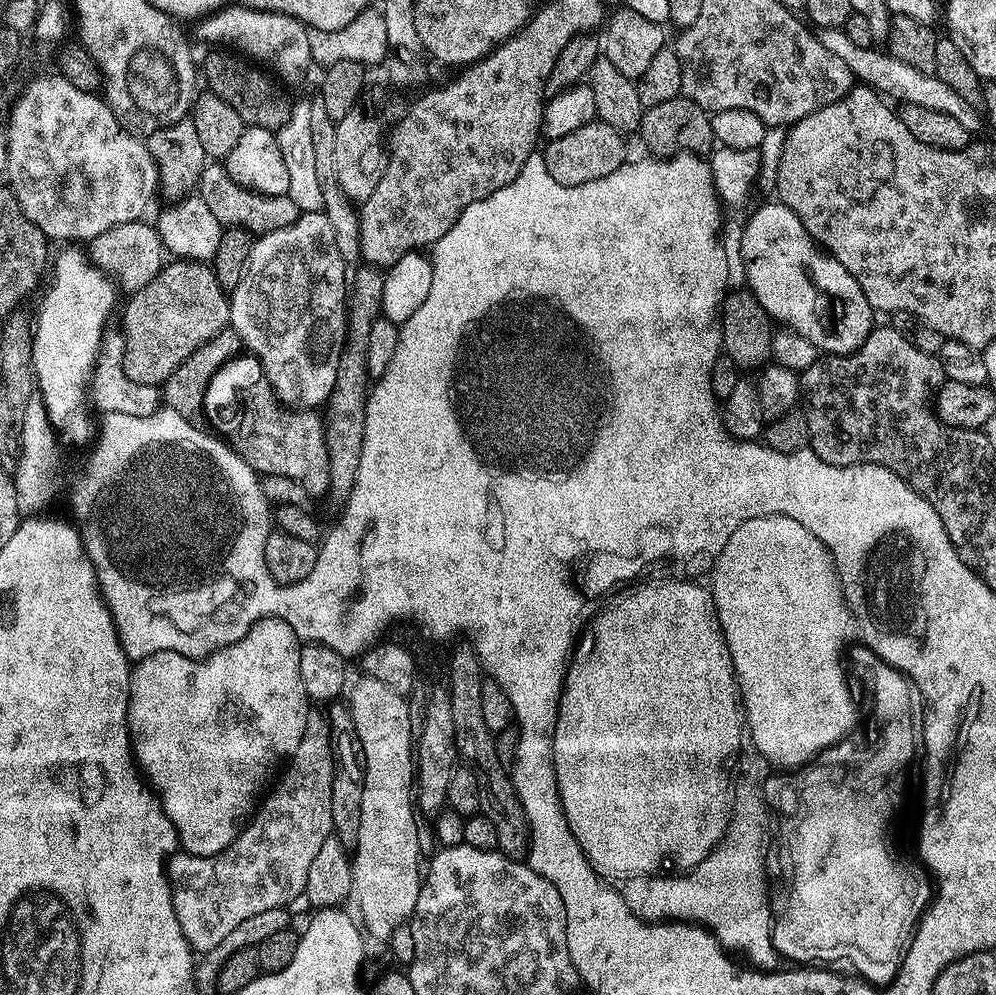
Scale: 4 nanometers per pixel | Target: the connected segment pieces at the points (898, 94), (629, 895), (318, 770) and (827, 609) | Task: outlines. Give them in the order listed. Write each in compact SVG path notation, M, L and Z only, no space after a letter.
M821 28L818 35L822 46L826 46L830 54L838 54L838 58L846 62L853 77L861 85L876 89L881 96L896 102L926 106L930 110L942 110L942 114L950 114L958 118L958 122L969 126L975 125L976 116L978 120L977 109L971 108L962 98L958 98L958 94L954 94L954 90L950 90L950 86L946 86L946 82L942 82L933 73L914 70L914 66L906 66L906 62L894 58L891 52L879 52L879 47L858 46L847 36L843 28Z
M757 765L750 766L740 781L739 797L732 806L732 821L723 840L697 868L683 874L661 874L659 876L635 875L627 877L619 885L620 897L630 906L635 916L645 922L687 922L708 929L720 947L737 957L745 956L753 969L775 972L781 967L782 957L772 941L772 907L769 904L770 883L764 873L764 860L769 853L764 848L768 824L764 821L764 804L760 800L760 775Z
M316 710L309 711L302 742L298 750L292 753L283 772L284 777L275 781L276 789L263 797L254 815L243 825L234 842L226 846L226 850L213 856L191 856L188 852L177 850L166 861L168 885L172 888L172 905L178 926L182 926L182 934L197 953L207 954L214 950L214 946L218 946L218 942L222 942L222 938L226 938L234 926L246 922L246 918L254 918L254 914L263 914L275 908L287 909L291 900L303 896L310 865L318 855L322 842L333 835L330 786L334 786L336 773L334 741L327 719L321 713L319 716Z
M763 516L750 518L750 522L742 522L738 530L734 530L730 540L718 554L710 571L710 591L712 601L716 604L718 622L722 626L722 634L726 638L726 646L732 649L732 661L736 671L736 681L740 687L740 697L744 703L744 719L752 723L752 732L756 732L756 744L772 756L772 760L780 760L780 764L800 764L804 756L812 756L816 748L824 748L828 740L836 740L848 724L852 724L852 700L848 700L848 688L844 688L844 671L840 664L840 651L849 643L848 627L853 627L854 617L844 600L844 588L840 584L840 575L836 572L836 562L828 547L819 540L806 526L793 524L785 516Z

